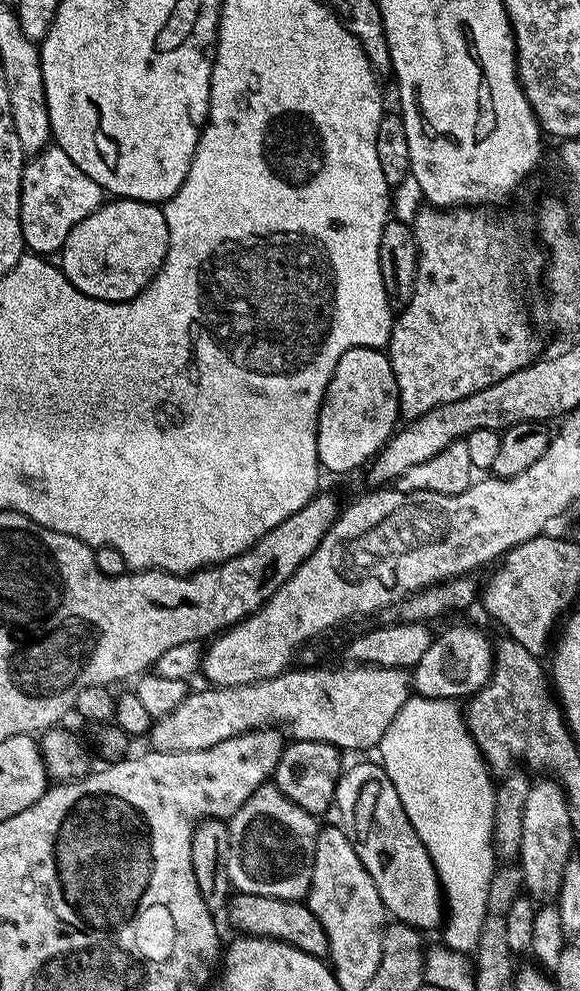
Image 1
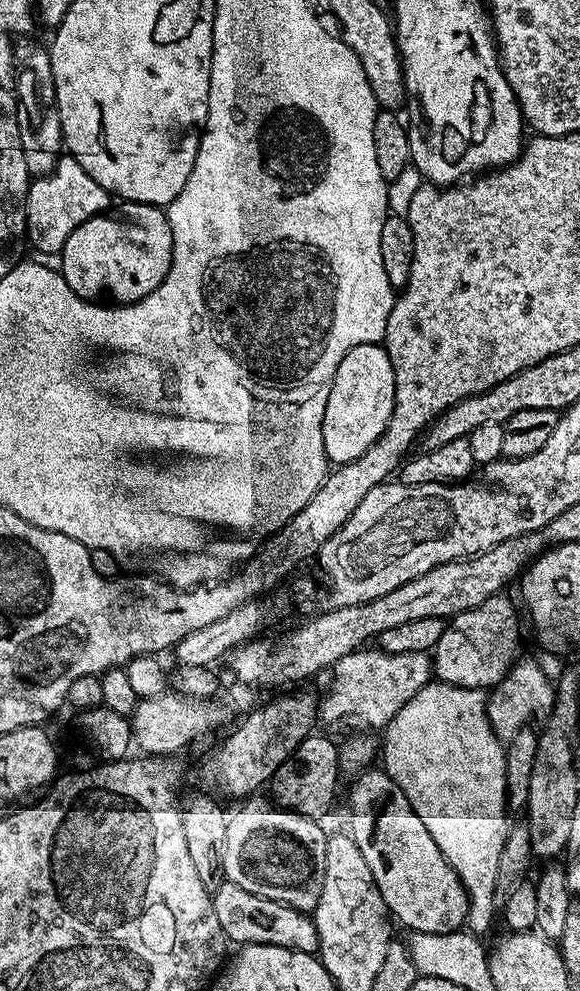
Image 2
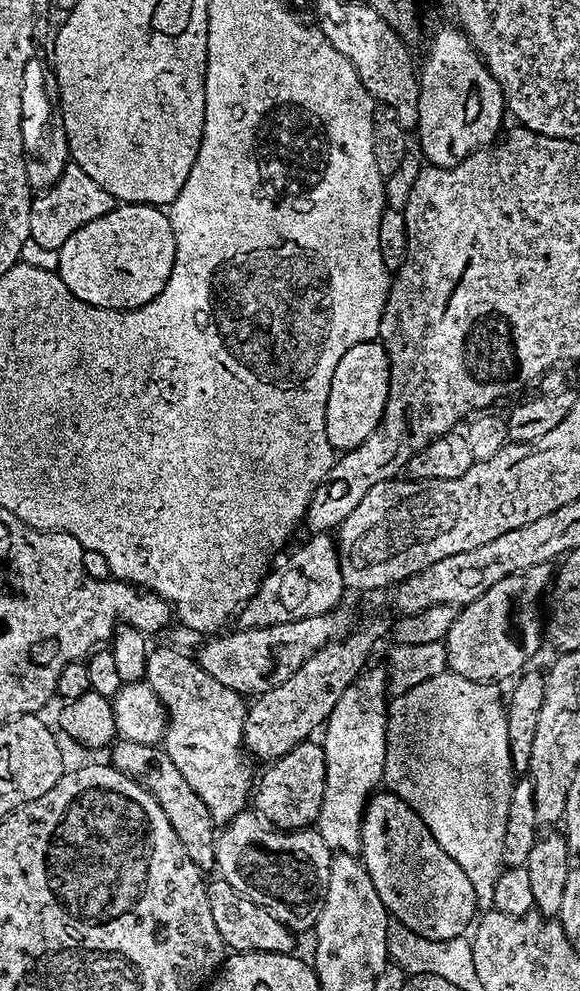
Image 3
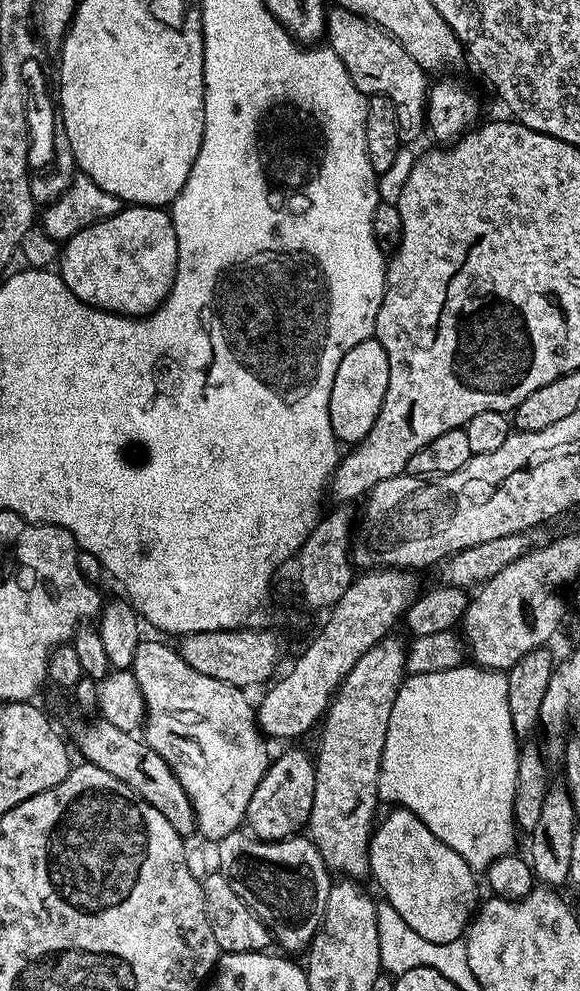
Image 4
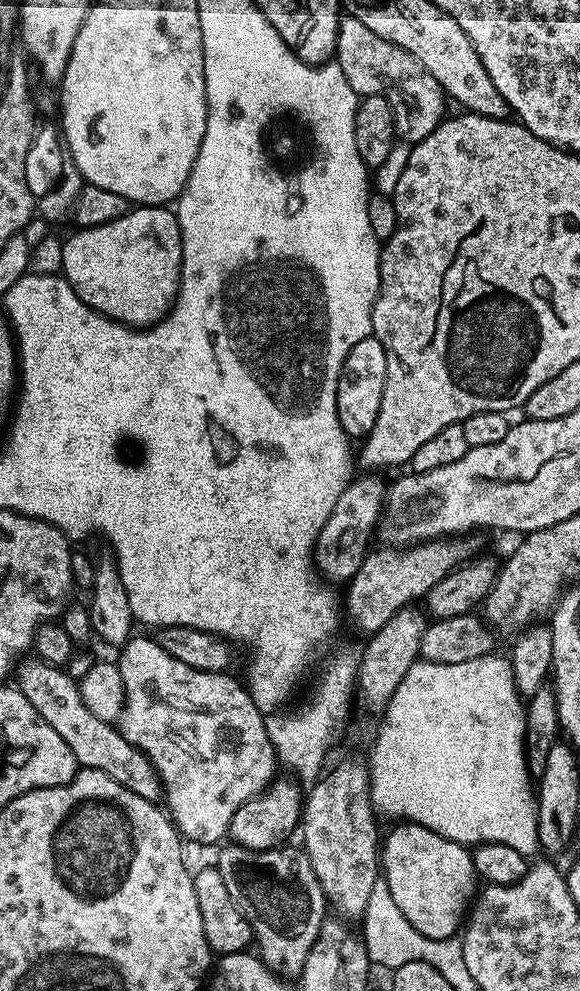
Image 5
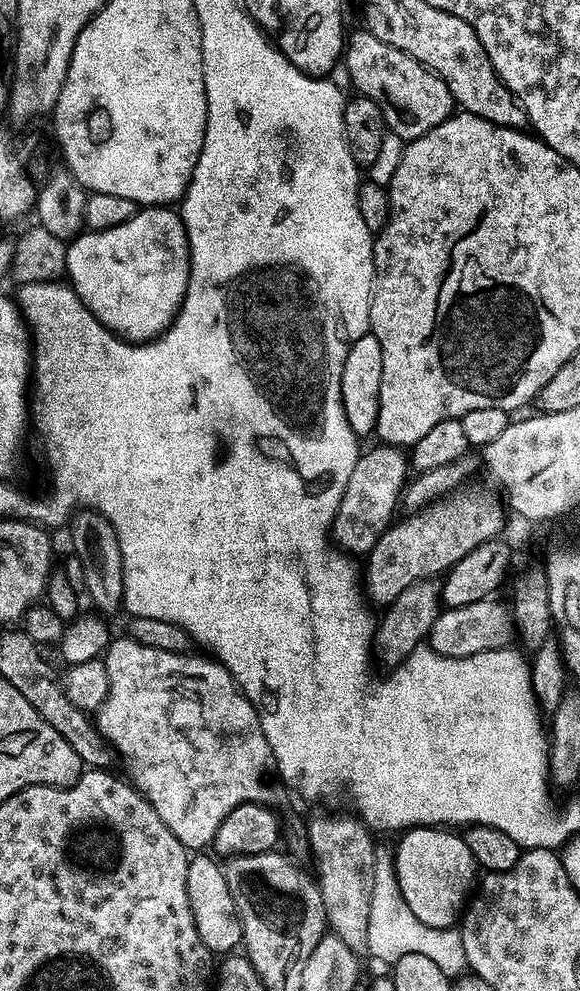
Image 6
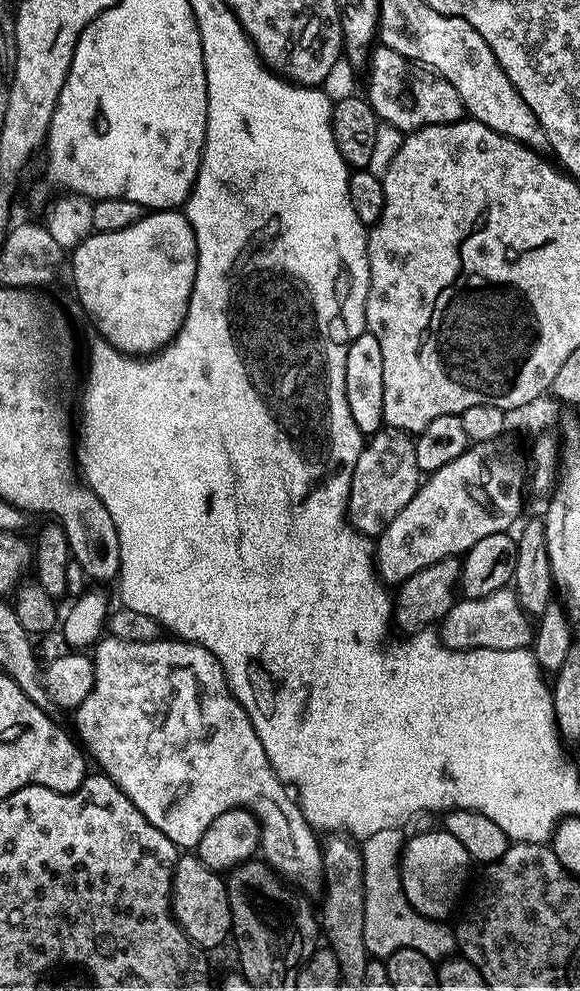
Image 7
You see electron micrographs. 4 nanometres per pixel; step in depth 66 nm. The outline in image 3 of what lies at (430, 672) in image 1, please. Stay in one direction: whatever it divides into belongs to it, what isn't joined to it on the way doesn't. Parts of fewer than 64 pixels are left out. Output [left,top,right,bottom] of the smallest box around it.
[443,563,553,682]

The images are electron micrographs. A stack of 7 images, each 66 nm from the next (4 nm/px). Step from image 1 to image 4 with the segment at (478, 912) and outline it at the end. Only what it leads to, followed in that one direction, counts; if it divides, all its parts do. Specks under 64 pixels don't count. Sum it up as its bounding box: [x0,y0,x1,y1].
[380,662,519,873]

